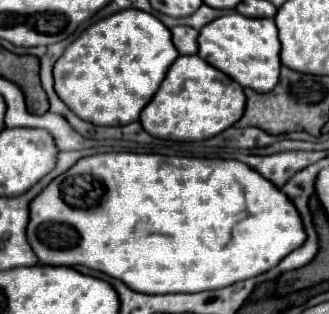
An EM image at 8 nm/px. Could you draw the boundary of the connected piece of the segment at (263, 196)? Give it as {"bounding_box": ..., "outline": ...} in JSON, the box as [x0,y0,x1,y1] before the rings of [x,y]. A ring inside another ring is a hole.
{"bounding_box":[26,152,306,294],"outline":[[[136,152],[86,156],[68,172],[56,176],[30,202],[26,236],[44,264],[82,264],[118,278],[128,288],[144,294],[224,288],[270,270],[306,240],[294,204],[272,182],[242,162]]]}

